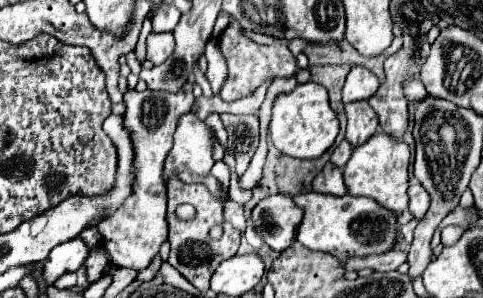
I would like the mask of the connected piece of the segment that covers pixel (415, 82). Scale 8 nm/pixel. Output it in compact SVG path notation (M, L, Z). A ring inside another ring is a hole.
M412 77L412 79L406 79L404 81L404 91L406 91L406 99L408 101L420 101L426 97L426 89L422 85L422 81L418 77Z

